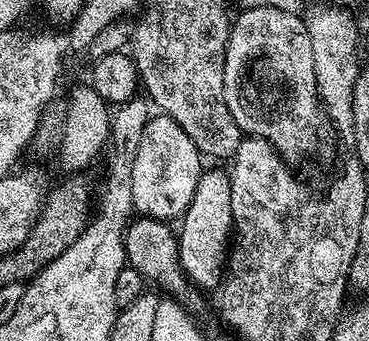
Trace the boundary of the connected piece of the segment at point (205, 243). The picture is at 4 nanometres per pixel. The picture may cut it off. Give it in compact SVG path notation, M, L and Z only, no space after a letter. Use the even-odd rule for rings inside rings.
M223 169L209 170L202 173L197 181L195 196L183 217L180 219L179 260L190 282L204 291L216 291L223 281L227 269L227 255L231 249L231 235L233 233L233 213L231 212L231 184L228 173Z

